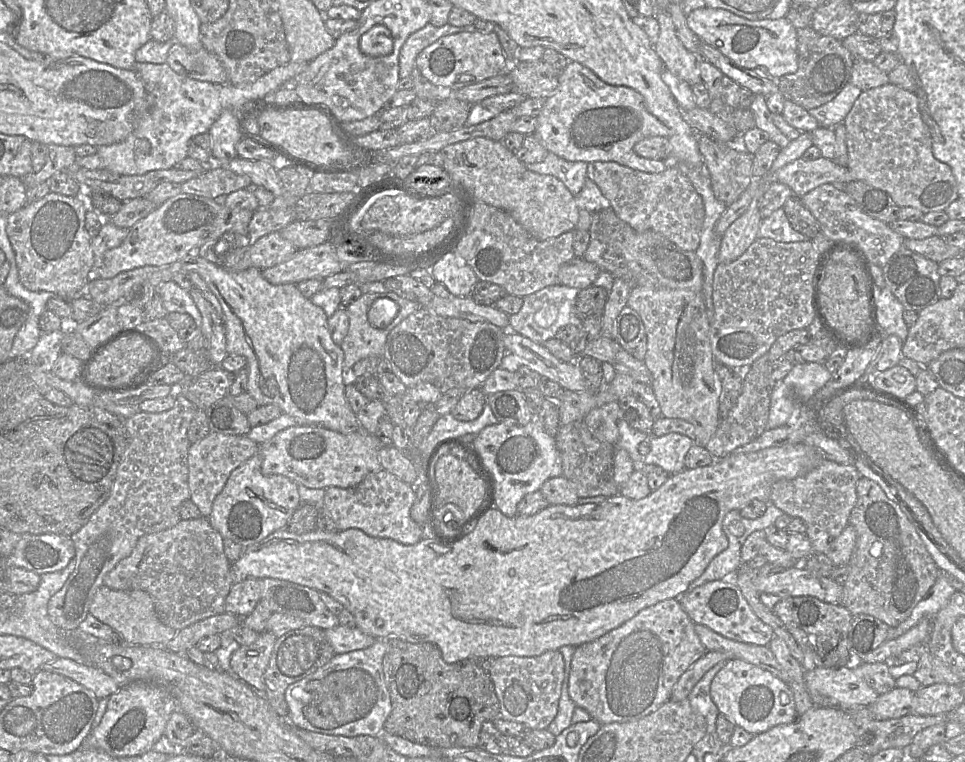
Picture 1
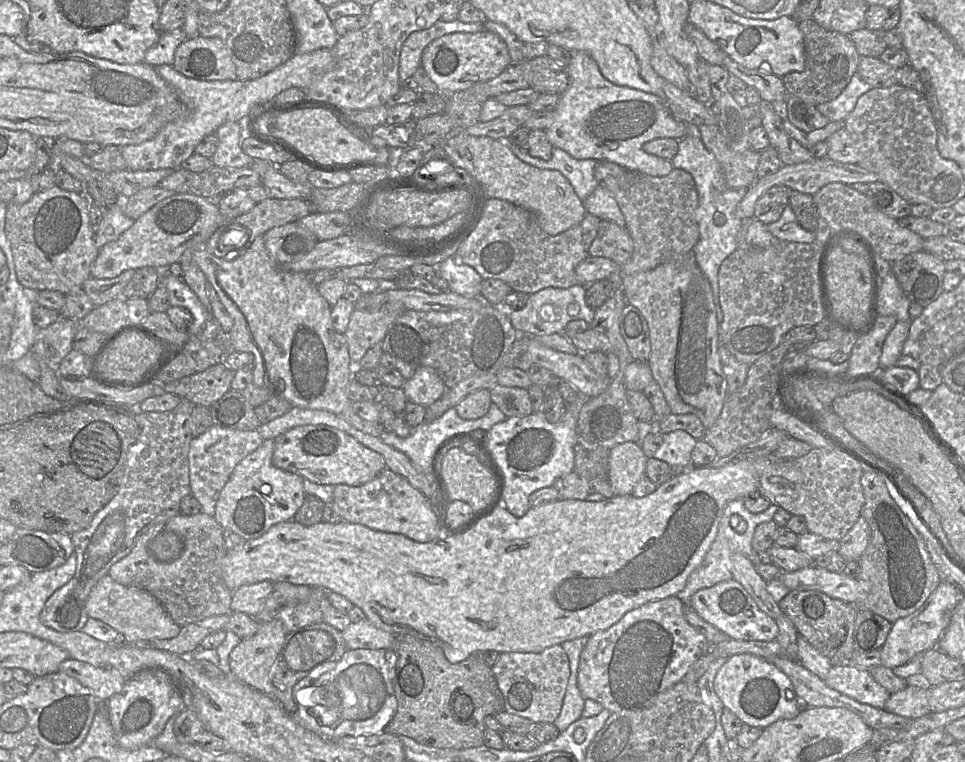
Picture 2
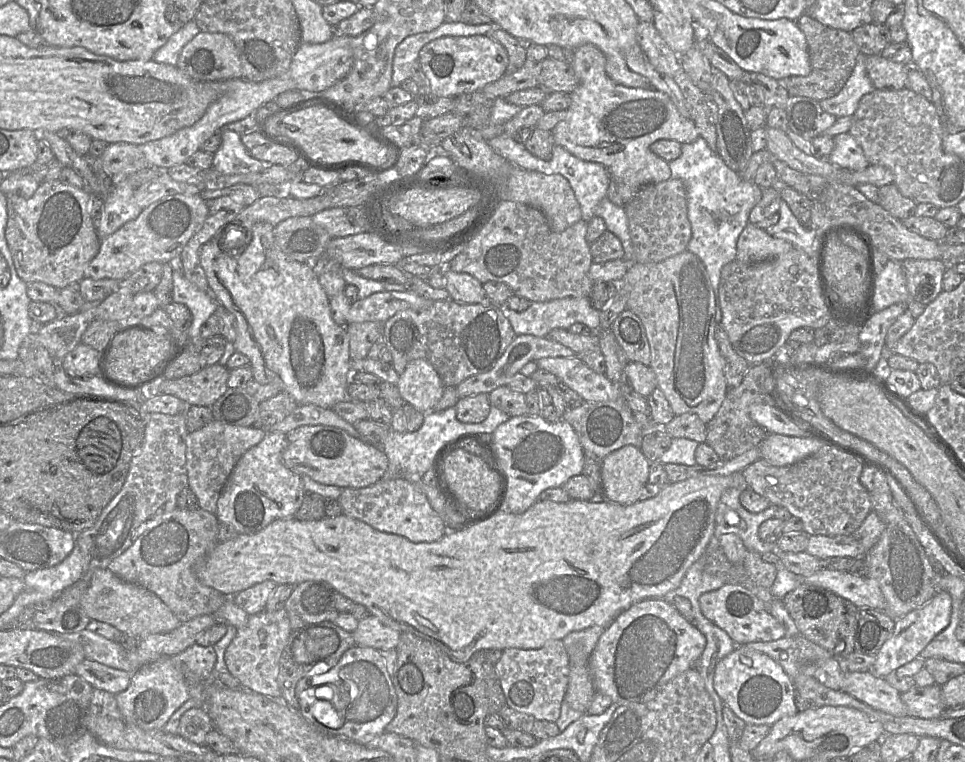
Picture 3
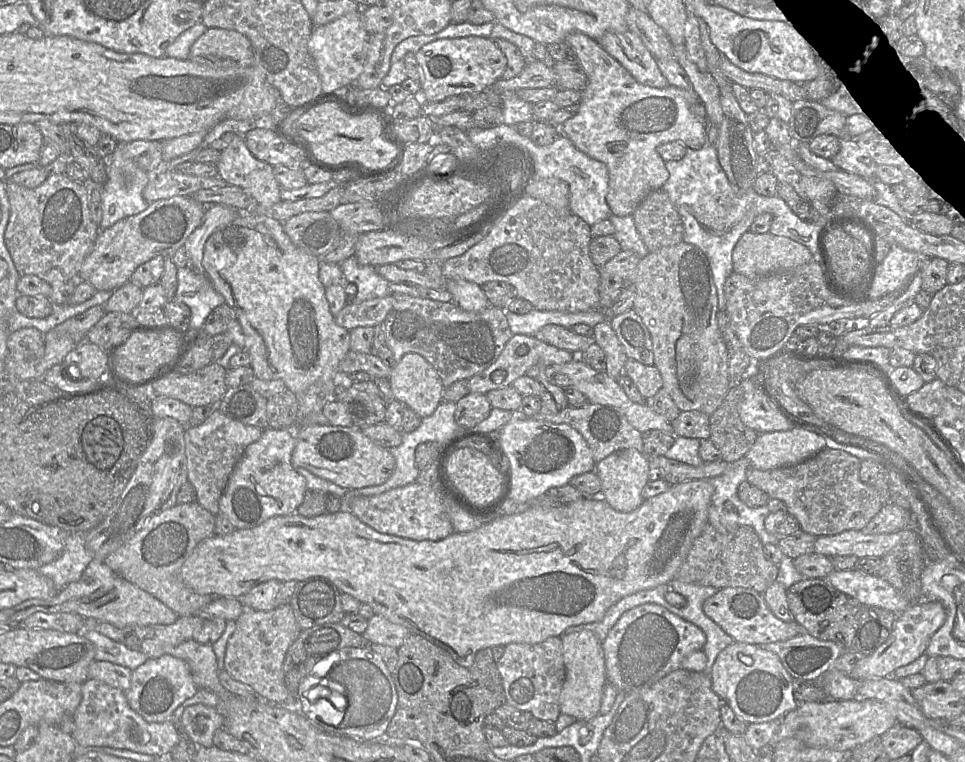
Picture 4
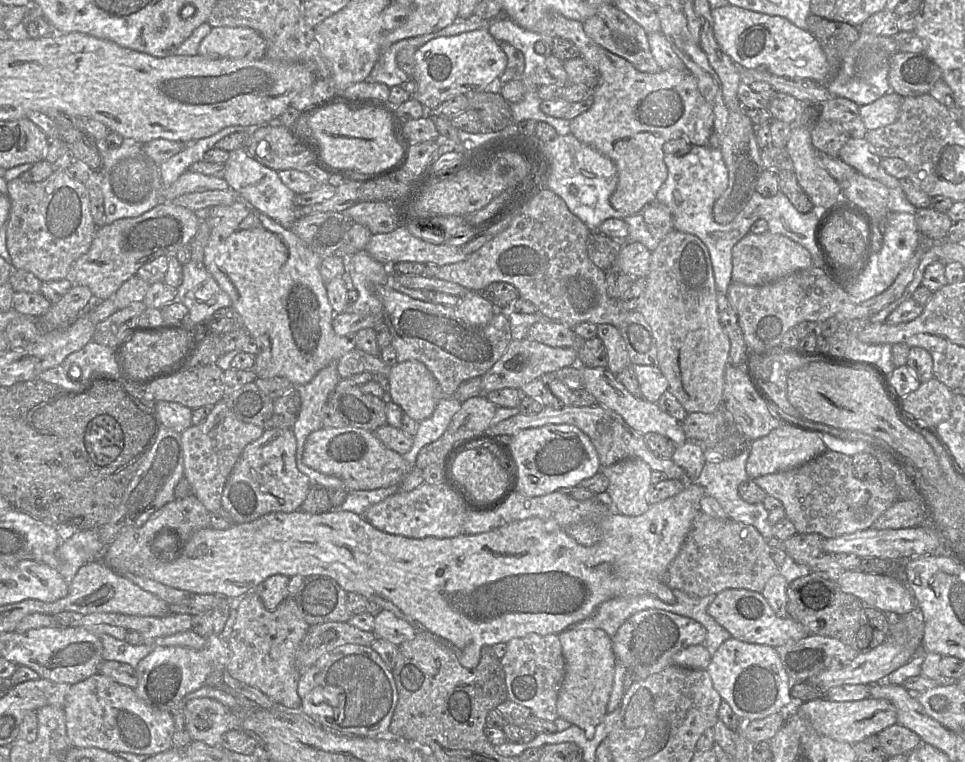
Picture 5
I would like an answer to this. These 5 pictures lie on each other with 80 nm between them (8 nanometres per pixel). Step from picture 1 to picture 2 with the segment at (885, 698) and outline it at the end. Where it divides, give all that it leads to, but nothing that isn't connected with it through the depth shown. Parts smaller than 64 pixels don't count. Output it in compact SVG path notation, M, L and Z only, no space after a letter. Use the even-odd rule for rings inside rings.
M907 686L890 695L885 703L884 710L909 719L927 715L931 712L927 690L916 686Z

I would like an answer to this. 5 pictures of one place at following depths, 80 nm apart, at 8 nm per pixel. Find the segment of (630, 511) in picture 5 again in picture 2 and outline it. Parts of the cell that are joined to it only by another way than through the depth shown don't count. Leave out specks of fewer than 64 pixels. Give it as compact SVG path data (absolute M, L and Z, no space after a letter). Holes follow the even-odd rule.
M624 442L609 450L608 478L615 495L631 495L636 484L646 476L647 457L636 442Z

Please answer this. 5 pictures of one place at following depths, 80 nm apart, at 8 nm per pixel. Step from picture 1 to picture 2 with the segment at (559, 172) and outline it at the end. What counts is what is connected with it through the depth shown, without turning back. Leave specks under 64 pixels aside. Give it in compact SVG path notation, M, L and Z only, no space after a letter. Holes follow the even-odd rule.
M509 145L512 152L522 162L541 170L557 170L565 176L572 185L576 195L584 201L598 186L594 176L597 160L575 159L560 148L553 148L552 158L548 161L532 157L525 153L520 146Z

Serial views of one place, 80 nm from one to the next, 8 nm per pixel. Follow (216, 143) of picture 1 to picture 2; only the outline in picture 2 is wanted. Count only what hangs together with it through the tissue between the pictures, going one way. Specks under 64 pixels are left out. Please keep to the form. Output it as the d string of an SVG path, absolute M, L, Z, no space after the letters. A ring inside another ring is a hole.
M228 121L216 130L218 145L212 162L222 168L249 168L254 158L243 152L241 141L246 136L243 123Z

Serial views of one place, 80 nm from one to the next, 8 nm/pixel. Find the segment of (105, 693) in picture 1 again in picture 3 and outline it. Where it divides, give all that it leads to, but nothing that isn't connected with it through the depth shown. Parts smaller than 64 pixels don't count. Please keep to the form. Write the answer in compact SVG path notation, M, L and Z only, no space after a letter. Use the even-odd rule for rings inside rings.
M84 659L76 666L75 674L86 680L94 689L114 695L126 690L131 680L131 673L128 671L88 659Z

